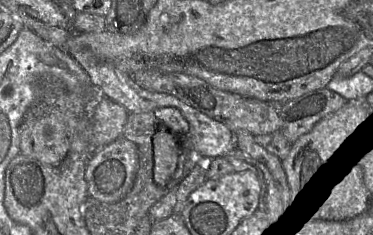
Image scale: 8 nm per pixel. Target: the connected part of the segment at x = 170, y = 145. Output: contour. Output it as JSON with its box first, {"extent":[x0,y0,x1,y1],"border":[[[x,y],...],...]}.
{"extent":[152,125,178,184],"border":[[[160,125],[152,137],[153,179],[165,184],[174,173],[178,162],[178,147],[174,135],[165,125]]]}

